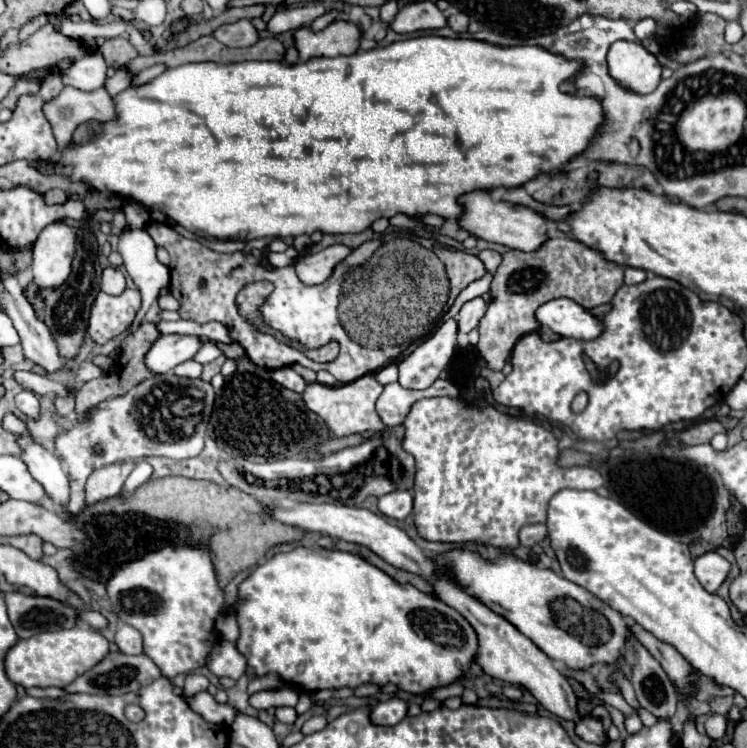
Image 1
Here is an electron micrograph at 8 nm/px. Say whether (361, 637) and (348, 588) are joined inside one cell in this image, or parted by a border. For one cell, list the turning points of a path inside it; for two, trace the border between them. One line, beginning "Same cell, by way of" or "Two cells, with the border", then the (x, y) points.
Same cell, by way of (353, 613)

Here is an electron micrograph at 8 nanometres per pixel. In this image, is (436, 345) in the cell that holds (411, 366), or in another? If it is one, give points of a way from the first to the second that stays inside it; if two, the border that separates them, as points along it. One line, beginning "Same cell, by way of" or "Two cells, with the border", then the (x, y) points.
Same cell, by way of (422, 353)

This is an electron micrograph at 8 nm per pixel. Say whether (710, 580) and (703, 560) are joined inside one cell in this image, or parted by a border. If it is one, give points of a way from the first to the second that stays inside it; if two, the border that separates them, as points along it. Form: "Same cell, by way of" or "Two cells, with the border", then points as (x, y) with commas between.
Same cell, by way of (712, 570)

